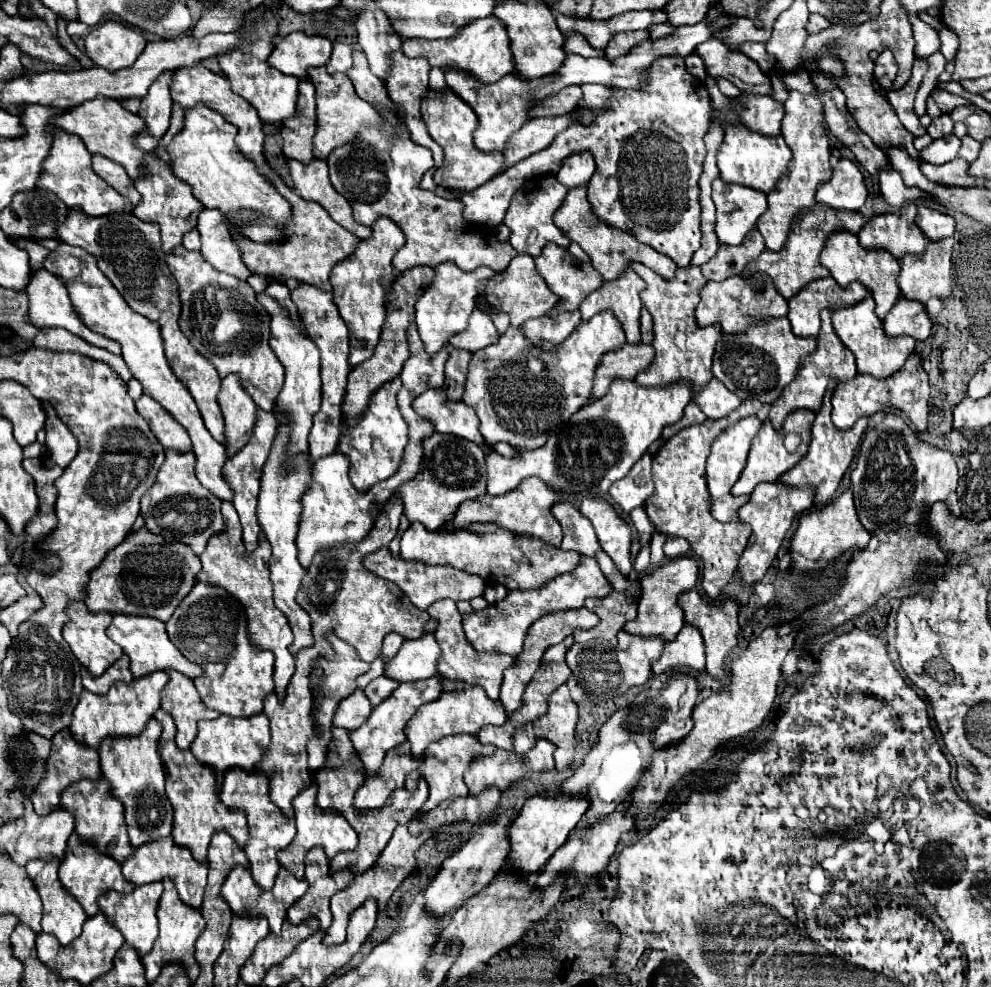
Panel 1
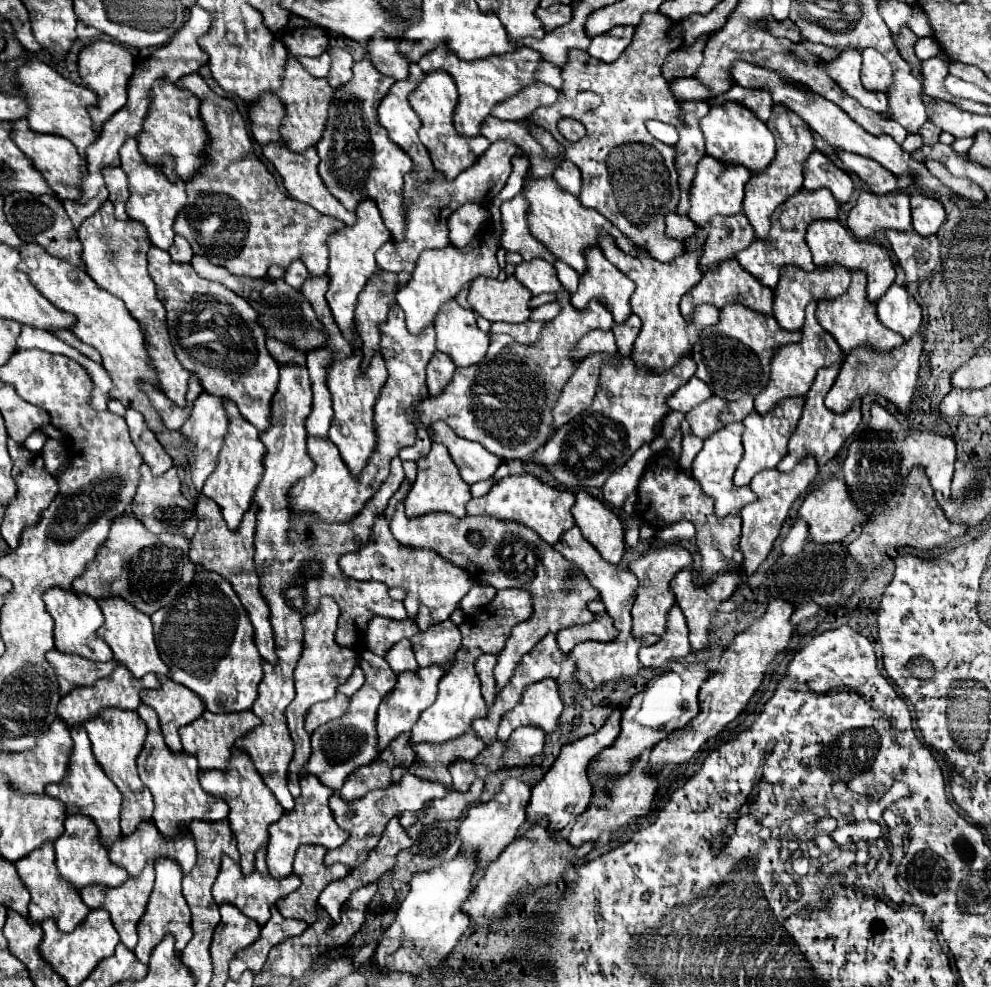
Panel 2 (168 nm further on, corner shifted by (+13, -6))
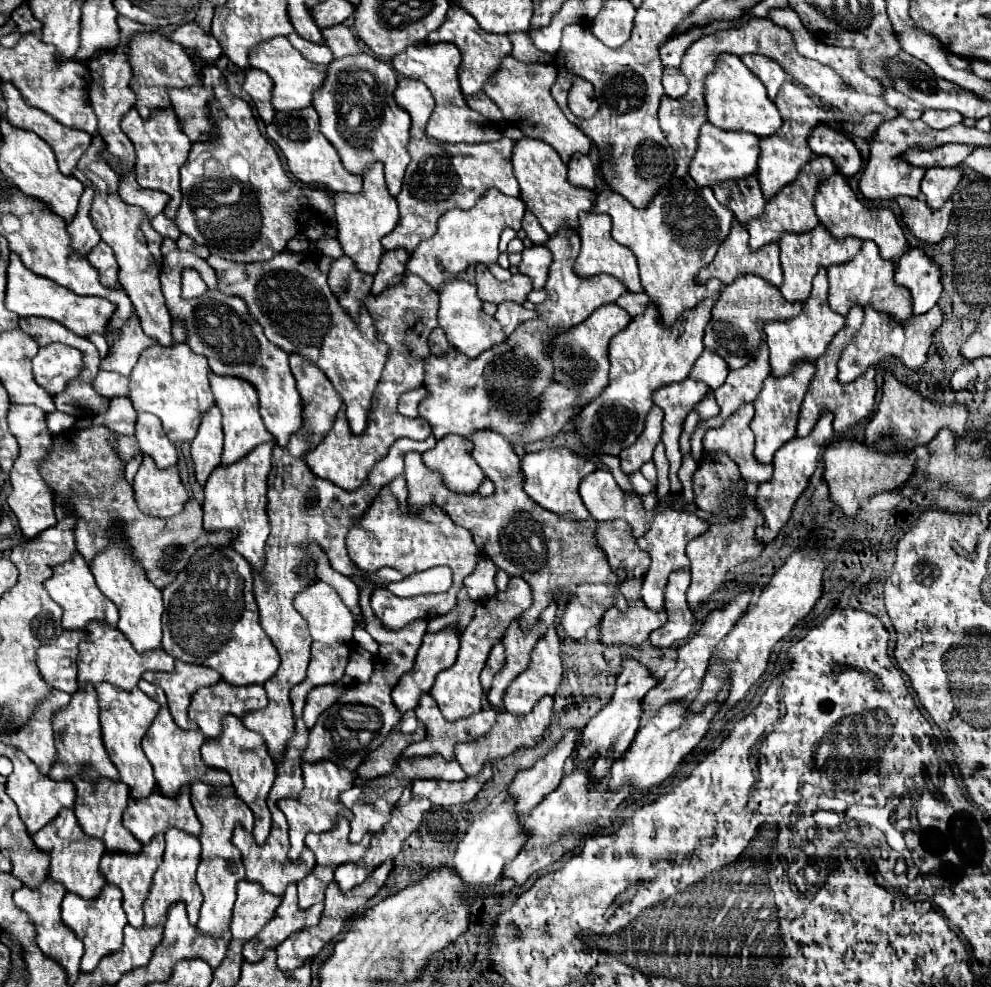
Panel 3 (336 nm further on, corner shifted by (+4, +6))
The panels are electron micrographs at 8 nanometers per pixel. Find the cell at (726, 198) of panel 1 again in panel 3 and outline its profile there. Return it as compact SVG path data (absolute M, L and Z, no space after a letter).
M707 122L701 126L699 146L695 158L689 164L689 174L699 184L699 188L715 188L715 184L723 184L729 180L737 182L747 176L755 176L757 160L759 160L759 138L755 138L755 134L719 130Z

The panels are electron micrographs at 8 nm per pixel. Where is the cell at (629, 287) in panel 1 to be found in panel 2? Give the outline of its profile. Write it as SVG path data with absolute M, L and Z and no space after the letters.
M598 246L586 248L586 272L580 274L578 290L572 294L572 306L582 310L592 298L600 300L612 312L616 322L624 322L630 310L634 282L610 264Z

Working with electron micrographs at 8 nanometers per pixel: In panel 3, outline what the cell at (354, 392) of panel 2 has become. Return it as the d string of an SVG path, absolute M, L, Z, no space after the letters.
M283 250L267 262L251 262L245 266L219 256L209 256L207 262L219 276L221 292L241 296L247 302L251 316L257 318L265 336L273 344L289 354L297 352L309 358L327 374L347 408L351 432L365 432L371 398L389 352L387 344L377 340L375 324L369 312L363 308L359 322L353 322L329 290L327 272L331 258L321 256L315 250L299 254Z

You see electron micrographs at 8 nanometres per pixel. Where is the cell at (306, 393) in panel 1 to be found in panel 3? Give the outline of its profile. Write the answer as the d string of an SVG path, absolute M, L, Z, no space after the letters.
M301 428L299 432L295 432L291 436L287 448L279 448L279 446L273 448L273 470L269 474L269 492L267 492L267 498L269 498L267 514L269 514L269 524L271 524L271 536L267 538L265 572L261 576L253 574L255 598L257 598L257 606L261 612L261 628L271 638L273 646L277 648L277 652L281 656L281 666L275 672L275 676L271 680L267 680L267 684L263 684L267 698L269 698L269 706L263 710L247 712L241 720L243 720L243 724L247 724L249 730L263 736L263 740L269 748L269 754L273 756L273 760L277 764L283 760L285 746L291 740L291 736L295 734L295 718L293 718L293 710L291 710L289 690L305 680L305 672L307 672L307 664L309 664L309 648L311 648L309 628L307 628L307 622L303 620L303 616L293 606L295 596L299 592L303 592L307 586L315 584L315 580L317 580L317 572L315 572L317 564L315 564L315 558L309 556L309 544L317 542L323 548L323 552L327 554L331 568L343 570L343 576L349 576L349 578L361 576L363 580L371 582L375 588L387 588L387 584L403 580L403 574L399 570L391 570L391 568L381 568L373 574L359 570L351 562L351 558L345 550L345 536L353 526L359 524L361 516L371 506L371 502L379 494L379 490L385 484L389 484L393 478L403 476L405 454L413 452L413 450L425 452L437 444L435 436L429 436L423 442L417 442L411 438L399 438L391 446L389 454L379 464L375 464L367 482L363 482L363 486L359 490L347 492L327 480L315 478L313 472L307 468L303 456L311 448L311 438L313 438L313 434L307 428Z

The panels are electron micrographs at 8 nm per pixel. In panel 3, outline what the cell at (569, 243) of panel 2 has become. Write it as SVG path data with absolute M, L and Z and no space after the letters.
M523 138L515 142L513 168L521 186L521 200L531 206L547 234L553 236L561 232L561 228L569 228L573 232L579 230L579 212L591 212L597 192L569 184L567 166L559 160L557 152L547 142L535 138Z

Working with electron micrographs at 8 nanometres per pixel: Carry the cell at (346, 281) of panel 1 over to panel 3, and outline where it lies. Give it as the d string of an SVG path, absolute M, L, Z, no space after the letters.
M375 162L363 176L363 190L359 194L333 194L335 198L335 224L337 224L337 240L343 252L355 262L357 270L363 274L375 274L379 266L379 258L385 252L381 246L381 238L389 234L399 220L397 202L387 192L383 178L383 164Z

